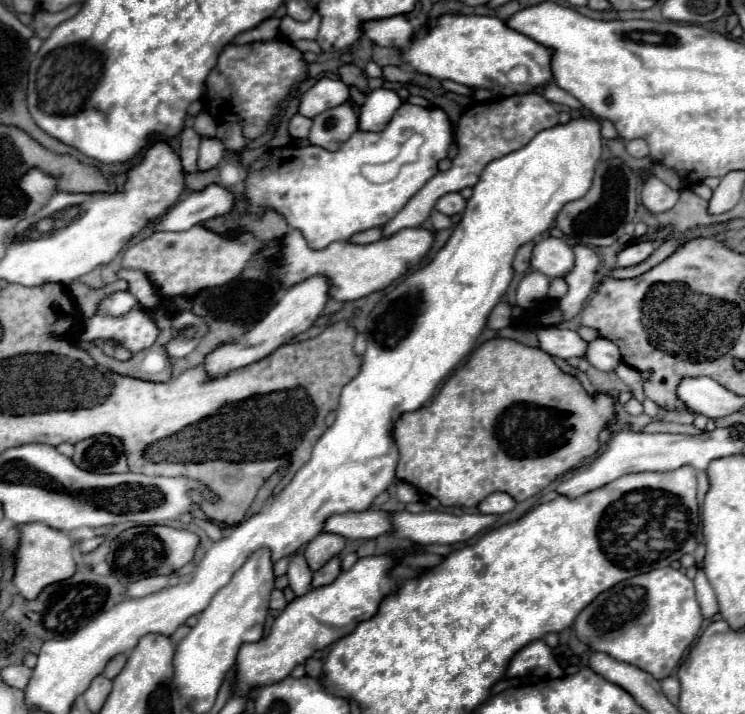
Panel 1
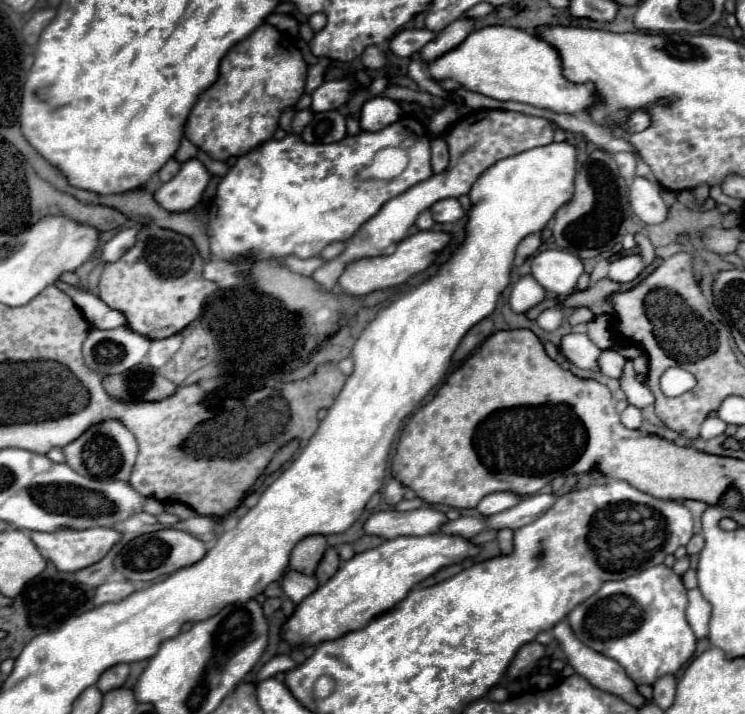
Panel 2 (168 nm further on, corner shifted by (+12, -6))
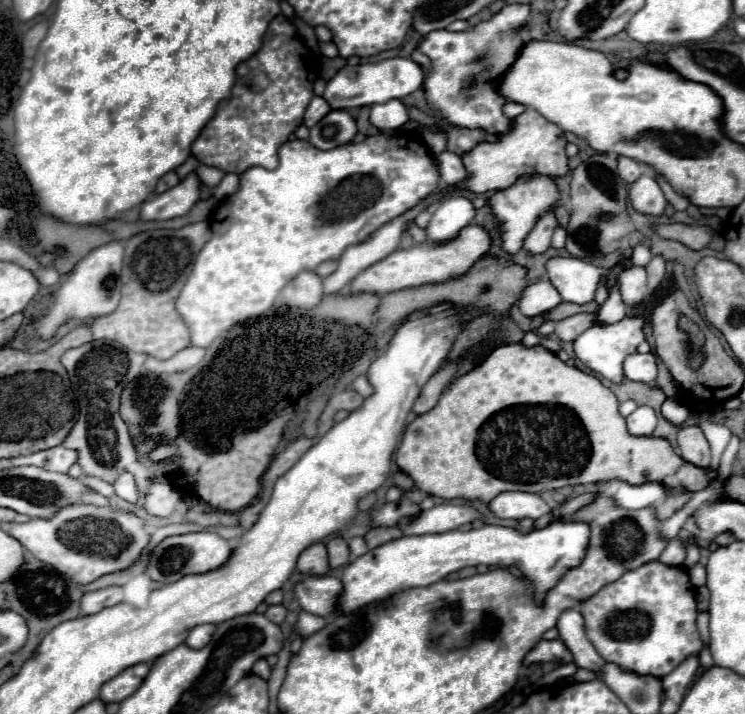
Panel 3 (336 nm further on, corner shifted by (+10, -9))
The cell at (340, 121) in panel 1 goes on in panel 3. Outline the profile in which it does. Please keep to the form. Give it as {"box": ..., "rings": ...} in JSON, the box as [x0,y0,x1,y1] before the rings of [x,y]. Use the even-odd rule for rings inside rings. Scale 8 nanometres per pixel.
{"box":[310,110,356,150],"rings":[[[332,110],[316,126],[310,128],[310,144],[318,150],[332,150],[352,142],[356,132],[356,120],[348,110]]]}

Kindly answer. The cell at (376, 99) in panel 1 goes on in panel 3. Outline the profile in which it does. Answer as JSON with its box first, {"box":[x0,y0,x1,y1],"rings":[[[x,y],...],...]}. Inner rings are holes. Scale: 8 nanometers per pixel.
{"box":[370,100,410,132],"rings":[[[390,100],[390,102],[384,102],[384,104],[372,104],[370,106],[370,122],[382,132],[398,130],[408,120],[410,120],[408,110],[402,104],[402,100]]]}

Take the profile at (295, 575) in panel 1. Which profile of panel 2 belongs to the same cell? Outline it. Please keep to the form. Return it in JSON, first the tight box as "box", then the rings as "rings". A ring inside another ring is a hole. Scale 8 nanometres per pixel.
{"box":[280,569,318,605],"rings":[[[288,569],[284,573],[280,583],[282,583],[282,589],[284,589],[286,597],[290,597],[296,605],[318,587],[318,579],[316,577],[308,577],[308,575],[292,571],[292,569]]]}

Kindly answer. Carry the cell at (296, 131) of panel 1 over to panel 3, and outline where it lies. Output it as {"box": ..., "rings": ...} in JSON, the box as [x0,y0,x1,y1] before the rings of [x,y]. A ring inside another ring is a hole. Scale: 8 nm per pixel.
{"box":[304,96,332,128],"rings":[[[314,96],[314,98],[312,98],[312,102],[310,102],[310,106],[306,108],[304,124],[306,124],[308,128],[312,128],[312,126],[314,126],[320,118],[324,118],[330,110],[332,110],[332,108],[330,108],[330,104],[328,104],[322,96]]]}

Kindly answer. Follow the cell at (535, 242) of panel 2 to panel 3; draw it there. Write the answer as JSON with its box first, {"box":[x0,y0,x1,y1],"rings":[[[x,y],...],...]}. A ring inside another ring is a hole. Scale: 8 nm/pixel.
{"box":[524,210,558,254],"rings":[[[548,210],[548,212],[542,214],[542,218],[536,222],[534,230],[526,236],[524,248],[526,248],[530,254],[540,254],[540,252],[548,250],[548,248],[550,248],[550,238],[552,238],[552,232],[554,232],[556,226],[558,226],[556,216],[554,216],[552,210]]]}

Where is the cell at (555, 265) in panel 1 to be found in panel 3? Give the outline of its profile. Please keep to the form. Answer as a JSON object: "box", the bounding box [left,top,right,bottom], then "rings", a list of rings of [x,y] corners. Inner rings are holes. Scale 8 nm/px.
{"box":[546,258,608,304],"rings":[[[552,258],[552,260],[548,260],[546,268],[548,268],[548,278],[556,286],[556,290],[560,292],[562,300],[574,302],[574,304],[592,302],[604,272],[606,272],[606,278],[608,278],[608,270],[602,270],[602,268],[598,268],[598,266],[594,266],[586,260],[580,260],[580,258]]]}

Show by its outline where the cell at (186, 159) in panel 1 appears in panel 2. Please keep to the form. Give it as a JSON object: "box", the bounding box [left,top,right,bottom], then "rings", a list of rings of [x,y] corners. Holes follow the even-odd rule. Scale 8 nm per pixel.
{"box":[160,157,180,183],"rings":[[[172,157],[172,159],[170,159],[170,161],[160,169],[160,181],[166,183],[168,179],[172,179],[172,177],[178,173],[178,169],[180,169],[180,163]]]}

